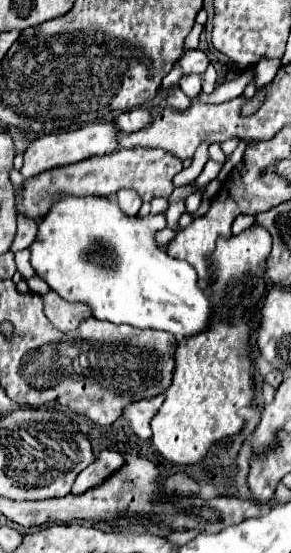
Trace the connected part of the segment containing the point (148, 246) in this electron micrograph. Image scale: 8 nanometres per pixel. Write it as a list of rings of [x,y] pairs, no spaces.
[[[65,196],[61,198],[59,202],[55,202],[55,206],[51,206],[51,210],[47,212],[47,216],[43,218],[43,222],[39,224],[39,232],[37,232],[37,238],[35,242],[31,244],[31,266],[35,268],[37,276],[43,278],[51,290],[57,290],[65,300],[69,302],[85,302],[93,308],[93,316],[99,318],[99,320],[109,320],[113,324],[131,324],[131,326],[137,326],[137,328],[155,328],[155,330],[165,330],[173,336],[177,336],[177,340],[181,340],[183,336],[189,336],[189,334],[197,334],[201,330],[205,330],[209,326],[209,318],[211,318],[211,302],[207,298],[207,294],[197,288],[197,274],[193,270],[193,266],[189,266],[187,262],[181,262],[181,260],[175,260],[171,256],[165,254],[165,250],[161,250],[155,240],[153,240],[153,232],[155,230],[161,230],[167,226],[167,220],[165,220],[165,212],[159,212],[159,214],[149,214],[145,218],[137,218],[137,216],[125,216],[119,206],[117,206],[117,200],[115,198],[95,198],[95,196],[85,196],[85,198],[75,198],[75,196]]]

